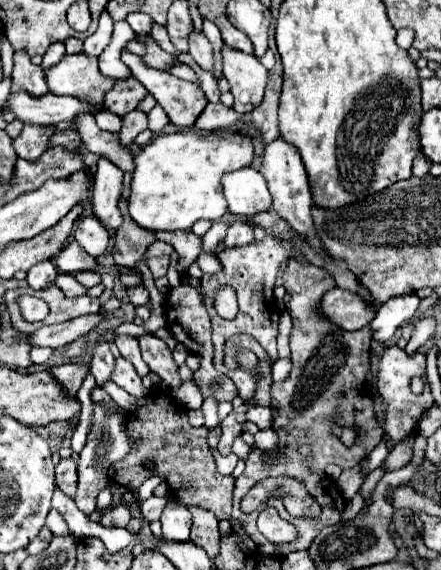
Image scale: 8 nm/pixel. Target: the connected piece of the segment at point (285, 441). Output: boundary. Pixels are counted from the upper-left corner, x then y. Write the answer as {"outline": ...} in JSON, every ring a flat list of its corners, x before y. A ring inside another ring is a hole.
{"outline":[[288,261,288,267,282,275,284,279,284,289,292,295,292,299,286,303,286,309,292,317,294,329,290,333,290,349,292,349,292,373,286,381,282,383,272,383,272,429,278,433,280,443,278,443,278,453,272,451,274,455,278,455,278,459,274,461,274,465,264,465,260,461,260,449,254,449,244,473,236,479,236,489,234,489,234,511,232,511,232,531,236,531,240,537,244,537,246,547,252,551,252,523,254,517,246,515,240,511,240,501,242,497,250,491,252,485,256,485,260,479,266,477,278,477,278,475,288,475,288,477,296,477,296,479,306,479,312,477,312,481,318,481,318,477,324,477,324,469,328,463,336,463,340,467,354,467,358,465,366,453,370,453,382,439,382,427,376,421,374,415,374,401,368,395,368,391,364,391,366,387,366,375,368,375,368,363,370,363,370,343,372,343,372,335,370,335,370,327,362,327,360,331,346,331,346,329,336,329,336,325,332,325,332,321,328,321,322,313,320,313,320,297,328,291,336,287,334,277,328,271,322,271,316,265,304,265,298,261],[334,425,342,425,342,427,352,427,358,431,358,437,354,441,352,447,346,447,334,433,332,427]]}

